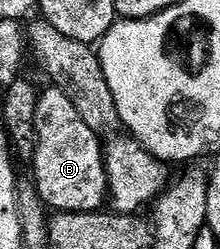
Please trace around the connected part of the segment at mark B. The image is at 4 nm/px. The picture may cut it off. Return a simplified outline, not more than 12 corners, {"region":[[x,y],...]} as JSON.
{"region":[[41,89],[32,179],[54,212],[97,212],[104,144],[64,90]]}

